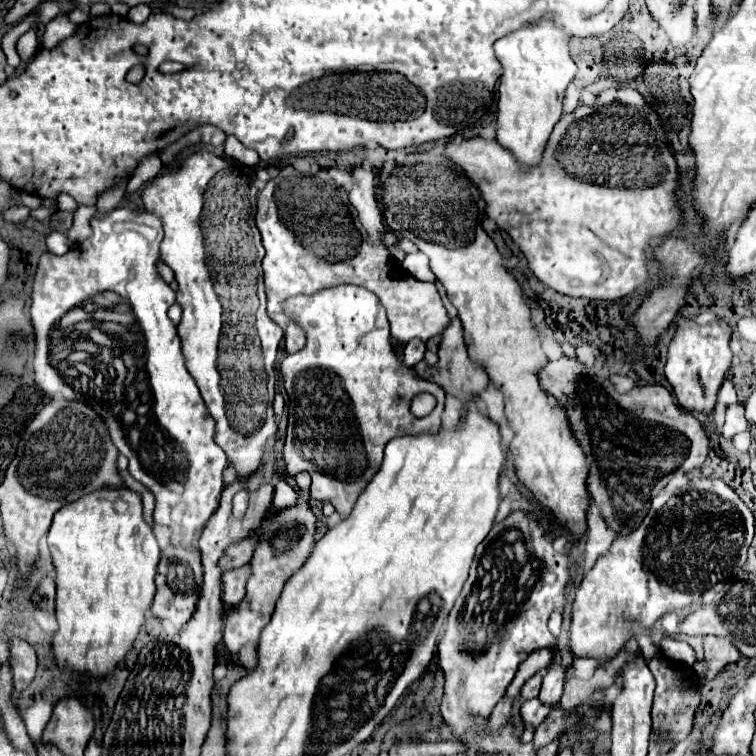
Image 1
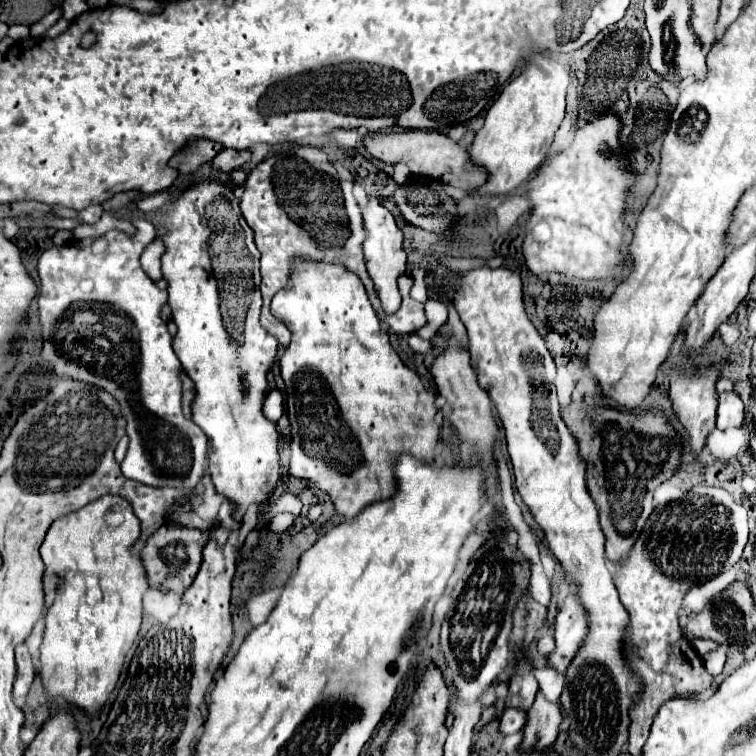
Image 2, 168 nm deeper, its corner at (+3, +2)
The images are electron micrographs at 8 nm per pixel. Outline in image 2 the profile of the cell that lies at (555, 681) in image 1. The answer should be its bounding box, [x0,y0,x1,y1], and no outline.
[521,691,561,749]

